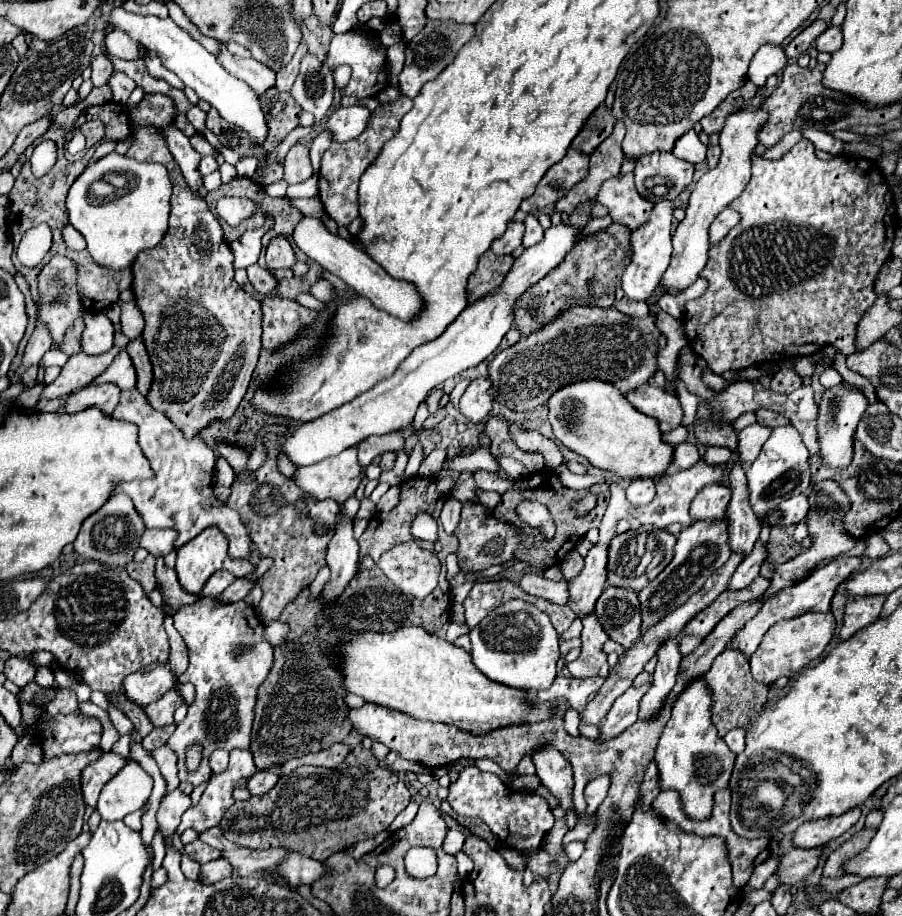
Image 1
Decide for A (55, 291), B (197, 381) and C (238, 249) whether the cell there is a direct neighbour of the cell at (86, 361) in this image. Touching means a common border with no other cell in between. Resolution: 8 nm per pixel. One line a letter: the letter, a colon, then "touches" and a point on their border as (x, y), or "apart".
A: apart
B: apart
C: apart

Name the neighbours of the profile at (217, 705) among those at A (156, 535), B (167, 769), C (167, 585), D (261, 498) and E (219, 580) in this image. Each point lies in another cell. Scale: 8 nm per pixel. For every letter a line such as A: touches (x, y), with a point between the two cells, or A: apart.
A: apart
B: touches (176, 760)
C: touches (186, 604)
D: touches (258, 616)
E: touches (207, 596)

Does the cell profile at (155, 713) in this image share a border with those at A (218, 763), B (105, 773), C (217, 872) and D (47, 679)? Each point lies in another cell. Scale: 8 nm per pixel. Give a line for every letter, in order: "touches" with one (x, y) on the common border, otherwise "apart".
A: apart
B: apart
C: apart
D: apart

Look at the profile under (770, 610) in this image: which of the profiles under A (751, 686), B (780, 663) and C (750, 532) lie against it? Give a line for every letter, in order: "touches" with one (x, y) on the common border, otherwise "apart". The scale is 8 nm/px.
A: touches (738, 651)
B: touches (784, 620)
C: apart

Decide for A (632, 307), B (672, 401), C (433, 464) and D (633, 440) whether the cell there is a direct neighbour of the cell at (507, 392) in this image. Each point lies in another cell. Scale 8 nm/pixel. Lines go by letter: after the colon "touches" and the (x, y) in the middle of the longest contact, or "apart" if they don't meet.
A: touches (629, 315)
B: touches (637, 387)
C: apart
D: touches (587, 379)

